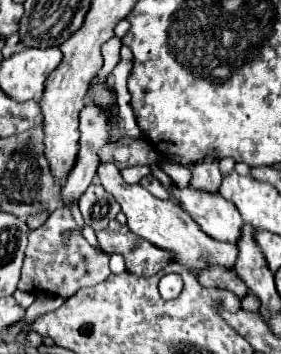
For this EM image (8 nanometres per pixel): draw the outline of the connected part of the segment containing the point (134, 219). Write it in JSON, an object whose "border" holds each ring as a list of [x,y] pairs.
{"border":[[[100,163],[96,171],[96,183],[100,183],[108,193],[114,195],[114,199],[120,203],[124,215],[128,217],[128,227],[132,233],[148,239],[160,249],[174,251],[176,263],[186,265],[190,271],[198,273],[206,263],[222,263],[224,267],[234,267],[238,249],[232,243],[222,243],[206,233],[202,233],[196,225],[196,221],[184,213],[184,209],[176,201],[160,201],[150,191],[146,191],[142,185],[130,185],[122,179],[120,169],[114,163]]]}

